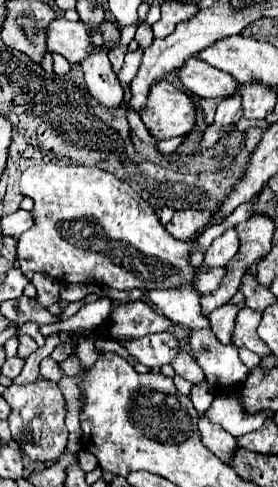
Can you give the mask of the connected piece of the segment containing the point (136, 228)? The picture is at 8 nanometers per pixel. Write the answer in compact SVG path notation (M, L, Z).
M41 164L27 168L21 176L21 192L25 196L31 196L35 200L35 208L31 210L35 224L19 236L17 242L17 258L21 264L21 270L33 270L43 272L57 280L57 274L63 282L69 284L105 284L109 288L117 290L131 290L139 288L143 292L149 292L153 288L187 288L193 286L197 280L197 270L191 268L191 256L193 250L207 250L215 238L219 238L223 232L227 232L231 226L237 226L239 222L247 220L251 216L253 206L259 200L259 194L255 194L247 204L241 204L237 212L231 212L223 224L213 224L205 230L205 234L197 240L197 244L175 240L159 222L151 206L143 198L135 198L135 190L115 178L113 174L99 170L99 168L85 168L85 166L55 166L55 164Z

